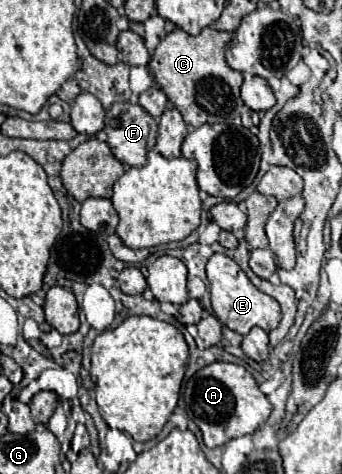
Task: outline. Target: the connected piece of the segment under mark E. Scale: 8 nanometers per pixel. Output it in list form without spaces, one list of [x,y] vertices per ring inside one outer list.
[[[213,253],[211,259],[207,261],[207,281],[209,281],[209,291],[211,291],[211,303],[213,303],[213,313],[215,317],[227,325],[229,329],[247,335],[251,327],[261,327],[263,331],[271,331],[279,325],[281,321],[281,307],[279,303],[271,297],[261,293],[245,275],[245,271],[227,255],[223,253]]]

